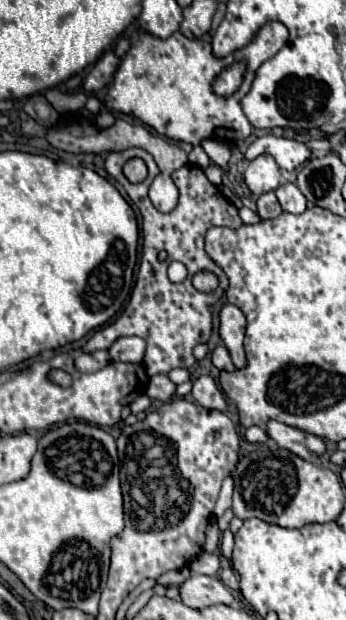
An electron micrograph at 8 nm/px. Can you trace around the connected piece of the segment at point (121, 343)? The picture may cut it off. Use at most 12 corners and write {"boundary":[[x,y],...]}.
{"boundary":[[119,337],[109,355],[113,361],[141,363],[145,341]]}

